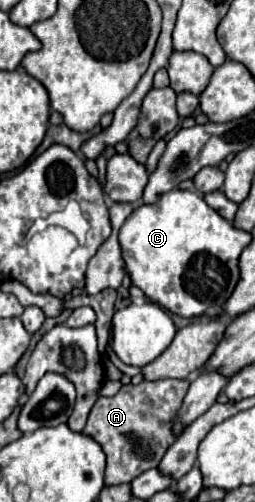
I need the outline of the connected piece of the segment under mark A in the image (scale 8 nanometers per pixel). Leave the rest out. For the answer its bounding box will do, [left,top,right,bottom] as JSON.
[83,379,189,485]

